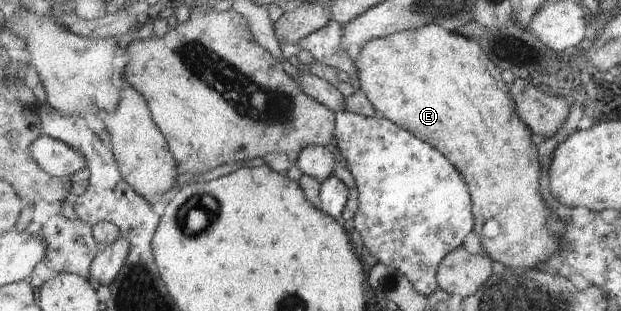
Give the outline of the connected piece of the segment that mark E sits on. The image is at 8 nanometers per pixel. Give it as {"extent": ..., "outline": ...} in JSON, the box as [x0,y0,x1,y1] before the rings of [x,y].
{"extent":[354,23,559,270],"outline":[[[431,23],[371,39],[363,49],[355,52],[354,58],[359,69],[361,89],[373,102],[379,115],[441,151],[441,155],[445,155],[463,175],[465,183],[469,175],[474,215],[472,233],[481,239],[483,249],[493,261],[499,261],[511,270],[535,270],[539,263],[557,254],[559,238],[551,233],[549,227],[551,208],[537,189],[541,175],[537,145],[531,141],[531,130],[518,116],[515,102],[511,99],[510,85],[505,83],[501,71],[487,59],[475,39],[447,31],[441,24]]]}

